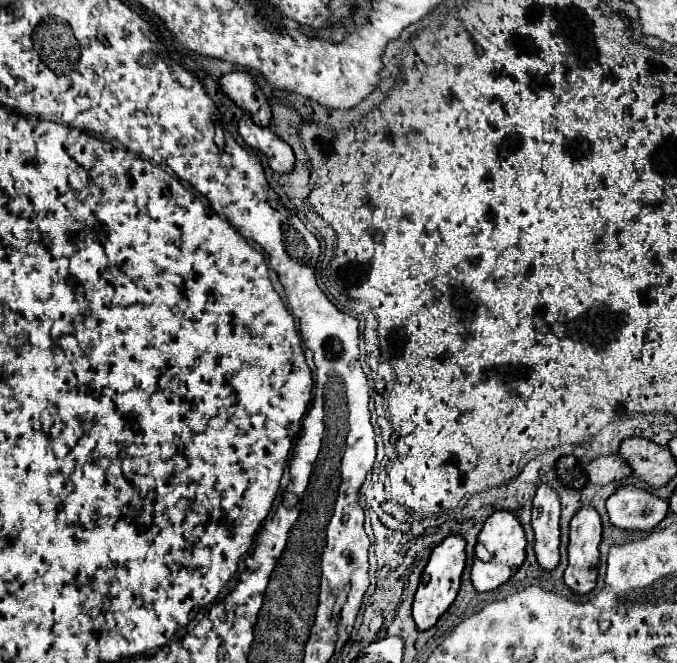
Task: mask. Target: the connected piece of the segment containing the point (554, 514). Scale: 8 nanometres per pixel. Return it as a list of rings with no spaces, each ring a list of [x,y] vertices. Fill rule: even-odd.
[[[541,484],[533,498],[533,534],[535,556],[543,570],[553,570],[559,564],[559,496],[557,492]]]

